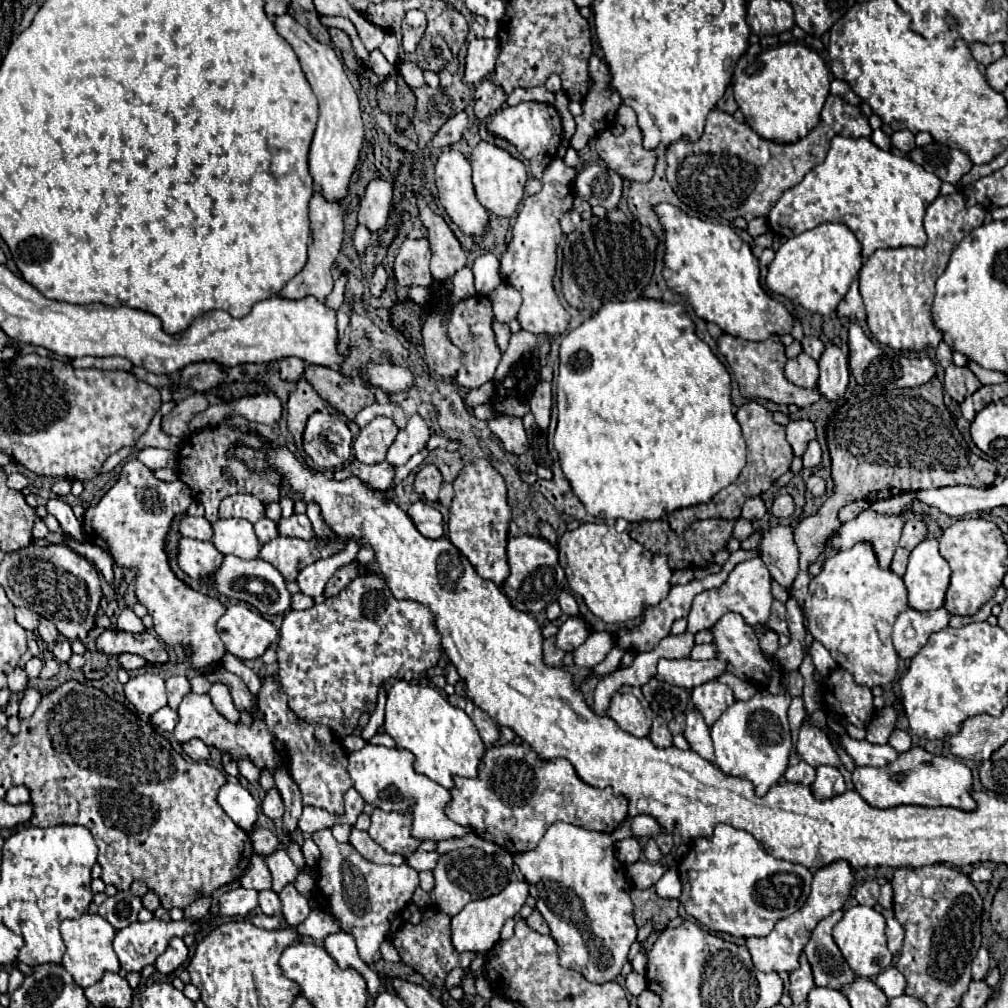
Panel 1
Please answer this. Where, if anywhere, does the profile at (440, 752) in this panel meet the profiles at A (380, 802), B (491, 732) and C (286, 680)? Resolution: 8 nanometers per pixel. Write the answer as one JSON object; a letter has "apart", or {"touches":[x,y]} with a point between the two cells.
{"A":{"touches":[418,772]},"B":{"touches":[473,724]},"C":{"touches":[412,684]}}

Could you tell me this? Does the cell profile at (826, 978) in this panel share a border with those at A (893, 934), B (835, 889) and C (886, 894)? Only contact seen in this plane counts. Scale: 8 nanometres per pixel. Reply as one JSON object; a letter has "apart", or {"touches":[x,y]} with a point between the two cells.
{"A":"apart","B":{"touches":[817,924]},"C":"apart"}

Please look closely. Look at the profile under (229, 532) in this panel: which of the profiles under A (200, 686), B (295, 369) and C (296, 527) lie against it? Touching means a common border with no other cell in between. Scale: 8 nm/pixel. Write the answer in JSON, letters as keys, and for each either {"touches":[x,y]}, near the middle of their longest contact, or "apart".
{"A":"apart","B":"apart","C":"apart"}

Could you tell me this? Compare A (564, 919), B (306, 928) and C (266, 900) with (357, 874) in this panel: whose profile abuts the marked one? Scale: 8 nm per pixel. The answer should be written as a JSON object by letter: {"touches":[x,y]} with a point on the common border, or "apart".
{"A":"apart","B":{"touches":[334,916]},"C":"apart"}

